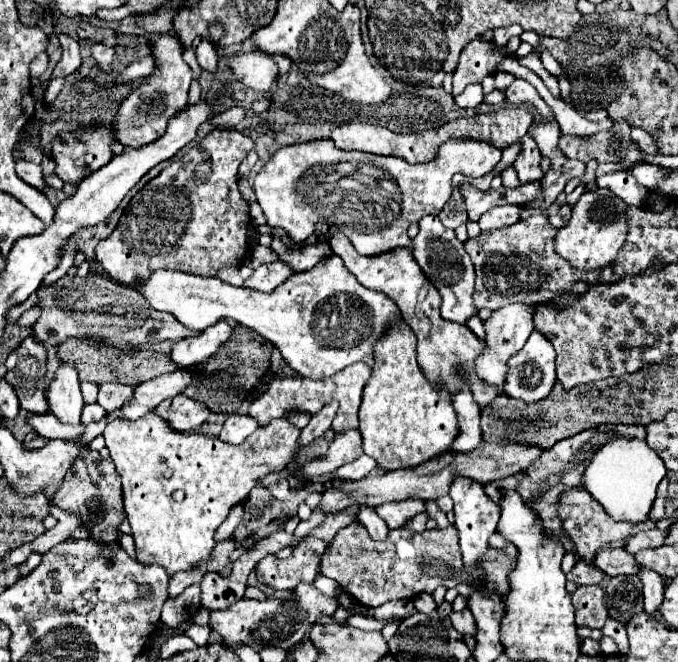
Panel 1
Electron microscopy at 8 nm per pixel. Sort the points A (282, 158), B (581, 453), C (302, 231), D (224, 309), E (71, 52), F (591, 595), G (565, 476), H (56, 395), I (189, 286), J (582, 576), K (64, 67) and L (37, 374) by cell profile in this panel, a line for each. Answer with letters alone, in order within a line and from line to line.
A C
B G
D I
E K
F
H
J
L

